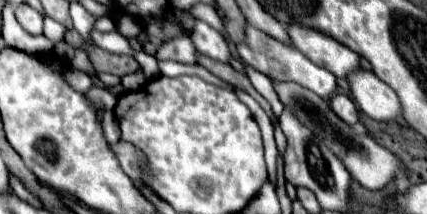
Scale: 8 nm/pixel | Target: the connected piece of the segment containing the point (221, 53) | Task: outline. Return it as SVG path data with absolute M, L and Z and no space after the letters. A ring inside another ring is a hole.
M195 21L193 29L191 29L191 41L199 53L203 53L215 61L227 63L231 57L231 49L229 49L227 41L221 37L221 33L203 21Z

